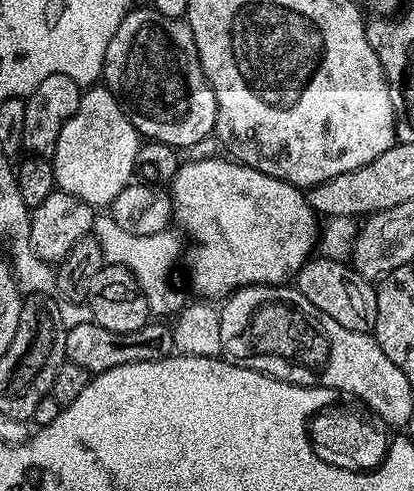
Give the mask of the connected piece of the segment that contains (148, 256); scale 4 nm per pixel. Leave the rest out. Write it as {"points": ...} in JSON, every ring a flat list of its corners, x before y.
{"points":[[99,215,94,218,92,234,100,244,106,264,123,266,124,269,135,275,135,279,147,299,149,312,155,317,157,315,174,316,187,303,184,293,170,280,177,259,180,255,182,258,183,255,181,239,174,231,176,230,168,229,157,232,155,235,139,236,132,234,131,231,124,231,111,215,105,215,105,217]]}

